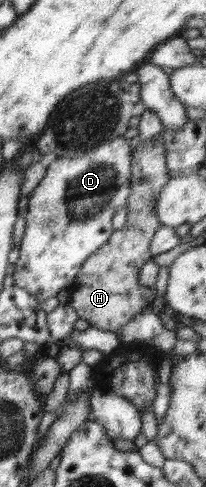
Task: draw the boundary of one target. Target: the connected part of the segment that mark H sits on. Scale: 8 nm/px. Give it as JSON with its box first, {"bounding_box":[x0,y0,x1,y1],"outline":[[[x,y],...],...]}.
{"bounding_box":[69,135,171,332],"outline":[[[161,135],[154,141],[138,144],[133,150],[130,169],[130,196],[125,205],[128,209],[126,225],[115,230],[106,244],[88,256],[76,276],[74,285],[69,288],[69,304],[78,317],[87,320],[91,326],[108,332],[116,332],[146,311],[157,297],[155,286],[141,286],[139,270],[152,258],[149,245],[161,225],[157,214],[158,198],[171,178],[166,167],[166,147]]]}

